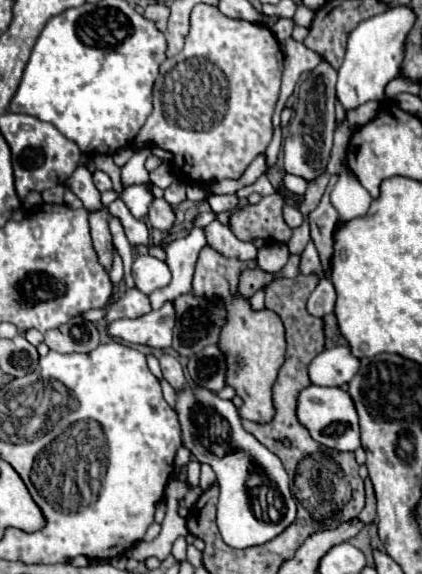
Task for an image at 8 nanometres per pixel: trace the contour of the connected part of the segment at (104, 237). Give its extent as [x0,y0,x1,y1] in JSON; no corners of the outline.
[89,209,111,269]

